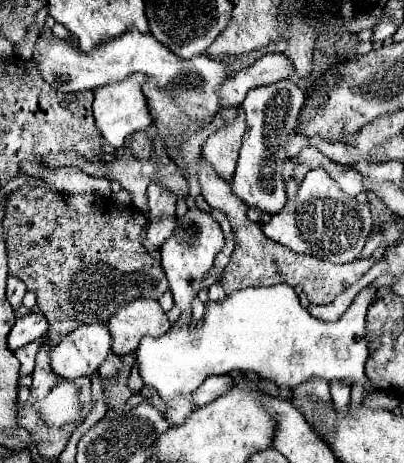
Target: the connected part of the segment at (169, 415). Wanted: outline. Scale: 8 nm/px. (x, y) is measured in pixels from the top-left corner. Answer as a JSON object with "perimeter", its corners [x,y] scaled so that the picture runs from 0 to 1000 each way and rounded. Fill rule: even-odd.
{"perimeter":[[[448,853],[448,857],[433,857],[433,862],[413,875],[413,888],[403,892],[403,901],[408,901],[423,918],[448,918],[473,888],[478,888],[473,853]]]}

